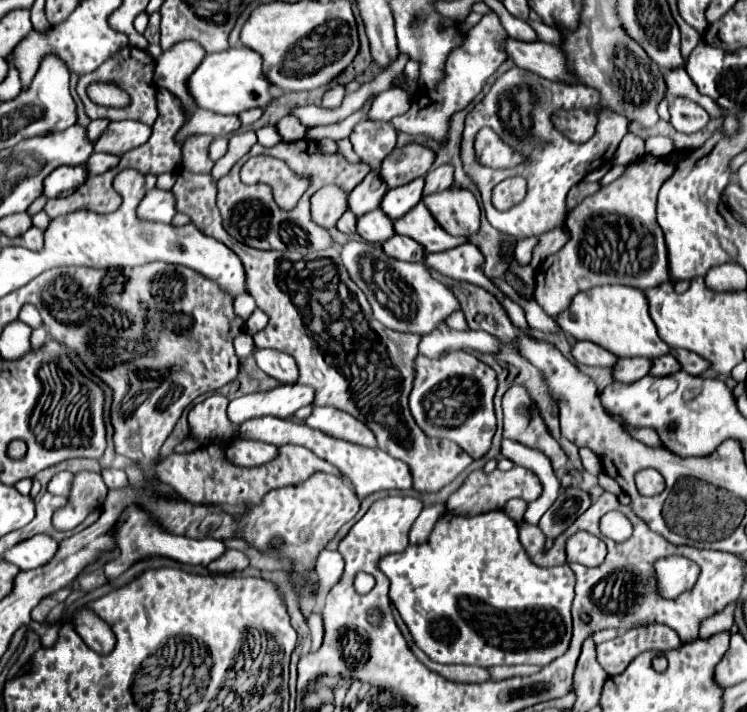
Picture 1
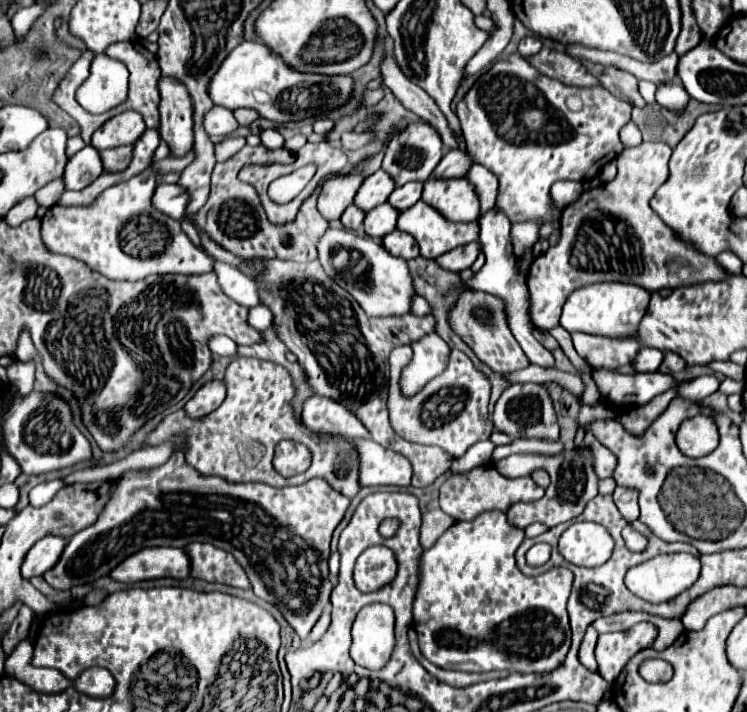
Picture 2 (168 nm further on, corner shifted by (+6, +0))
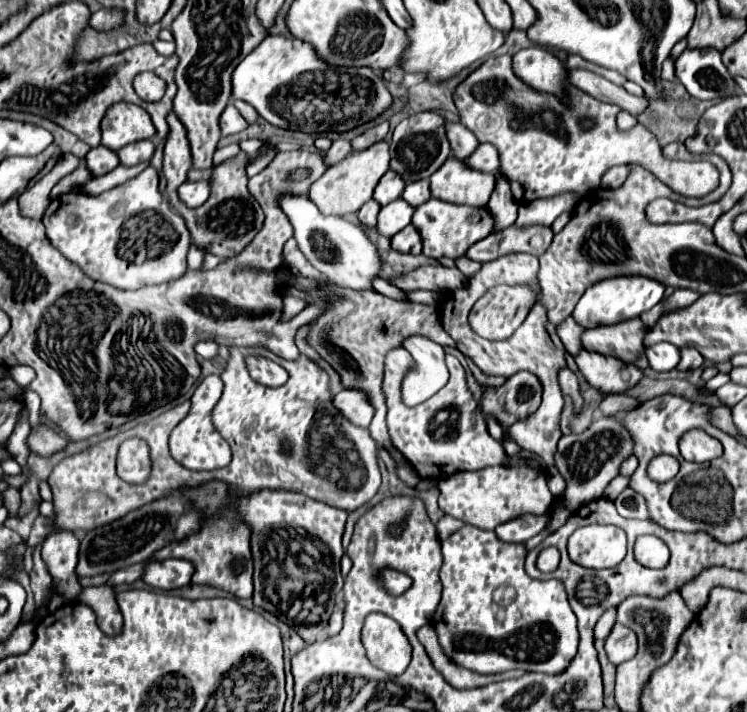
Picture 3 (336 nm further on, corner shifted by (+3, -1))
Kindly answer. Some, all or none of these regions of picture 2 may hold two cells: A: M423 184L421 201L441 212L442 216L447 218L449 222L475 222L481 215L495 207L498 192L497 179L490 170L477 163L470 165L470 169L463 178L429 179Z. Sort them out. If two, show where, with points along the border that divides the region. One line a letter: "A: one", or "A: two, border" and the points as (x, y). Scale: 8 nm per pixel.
A: two, border (464, 177), (477, 195), (478, 213), (480, 215)

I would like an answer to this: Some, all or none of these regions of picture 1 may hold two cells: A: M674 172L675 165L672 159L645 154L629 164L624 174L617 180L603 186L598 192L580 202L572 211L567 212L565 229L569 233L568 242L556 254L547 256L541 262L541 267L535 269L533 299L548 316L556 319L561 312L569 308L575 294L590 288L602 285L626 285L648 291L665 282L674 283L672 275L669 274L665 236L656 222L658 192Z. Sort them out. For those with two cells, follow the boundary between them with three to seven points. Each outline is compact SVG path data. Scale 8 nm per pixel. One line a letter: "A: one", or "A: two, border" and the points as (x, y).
A: one

